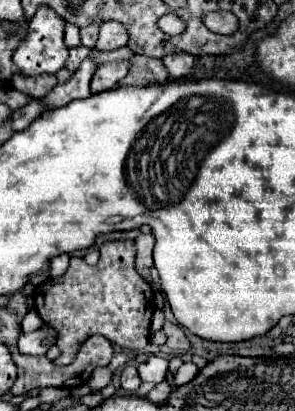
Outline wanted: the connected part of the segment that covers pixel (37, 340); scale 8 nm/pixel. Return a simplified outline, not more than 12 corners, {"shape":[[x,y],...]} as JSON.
{"shape":[[42,329],[22,333],[18,349],[26,355],[46,355],[50,339]]}

